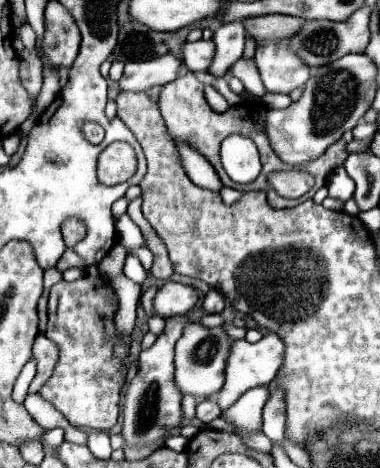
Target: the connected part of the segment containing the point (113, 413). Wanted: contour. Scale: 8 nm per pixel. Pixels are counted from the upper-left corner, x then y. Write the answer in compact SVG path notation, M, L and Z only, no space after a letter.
M82 276L76 282L60 280L50 290L46 338L60 348L60 360L56 362L52 378L38 394L76 428L110 430L116 424L120 388L126 374L124 362L112 352L118 338L114 326L116 308L114 290L102 278Z

